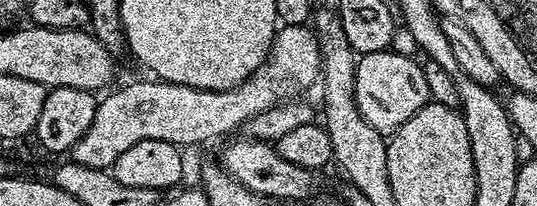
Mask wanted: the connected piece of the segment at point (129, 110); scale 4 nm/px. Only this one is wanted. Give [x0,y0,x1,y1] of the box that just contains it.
[70,26,320,169]

